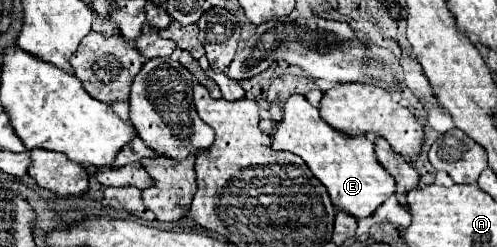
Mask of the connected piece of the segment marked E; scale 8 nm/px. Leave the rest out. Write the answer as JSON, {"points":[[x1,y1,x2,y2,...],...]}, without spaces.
{"points":[[291,95,285,101,285,105,283,105,283,119,275,125,271,137,273,137,273,149,277,149,277,151,291,151,291,153,299,155,307,163,311,173,327,187,333,205,337,205,339,209,351,213,353,217,367,217,367,215,371,215,389,195,395,193,393,177,375,159,373,141,367,135,345,135,341,131,331,129,331,125,327,125,321,119,319,109,313,107,303,95]]}

